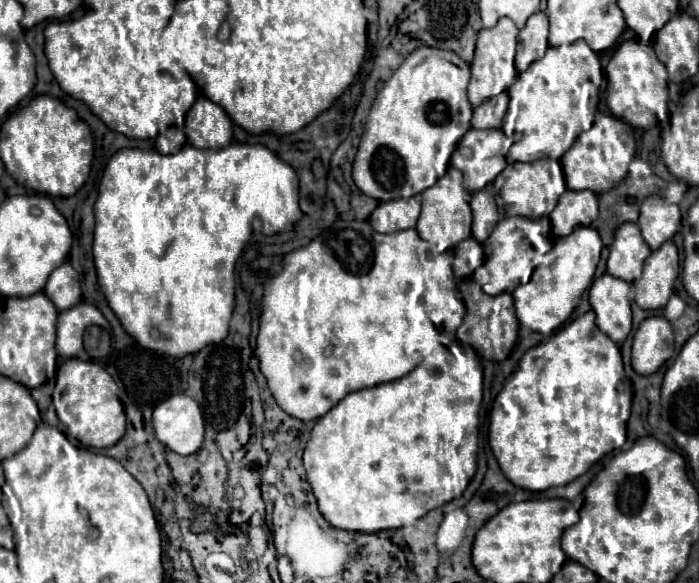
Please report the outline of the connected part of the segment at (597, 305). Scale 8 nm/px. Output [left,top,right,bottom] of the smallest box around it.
[590,272,632,344]

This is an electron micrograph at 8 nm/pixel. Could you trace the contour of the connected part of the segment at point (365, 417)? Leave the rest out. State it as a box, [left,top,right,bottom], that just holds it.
[304,343,482,532]

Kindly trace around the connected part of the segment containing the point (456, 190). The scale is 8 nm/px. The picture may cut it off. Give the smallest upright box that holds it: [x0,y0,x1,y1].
[416,168,470,252]

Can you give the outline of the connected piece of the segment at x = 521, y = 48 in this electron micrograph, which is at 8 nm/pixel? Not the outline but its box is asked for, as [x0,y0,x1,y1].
[516,12,548,72]

